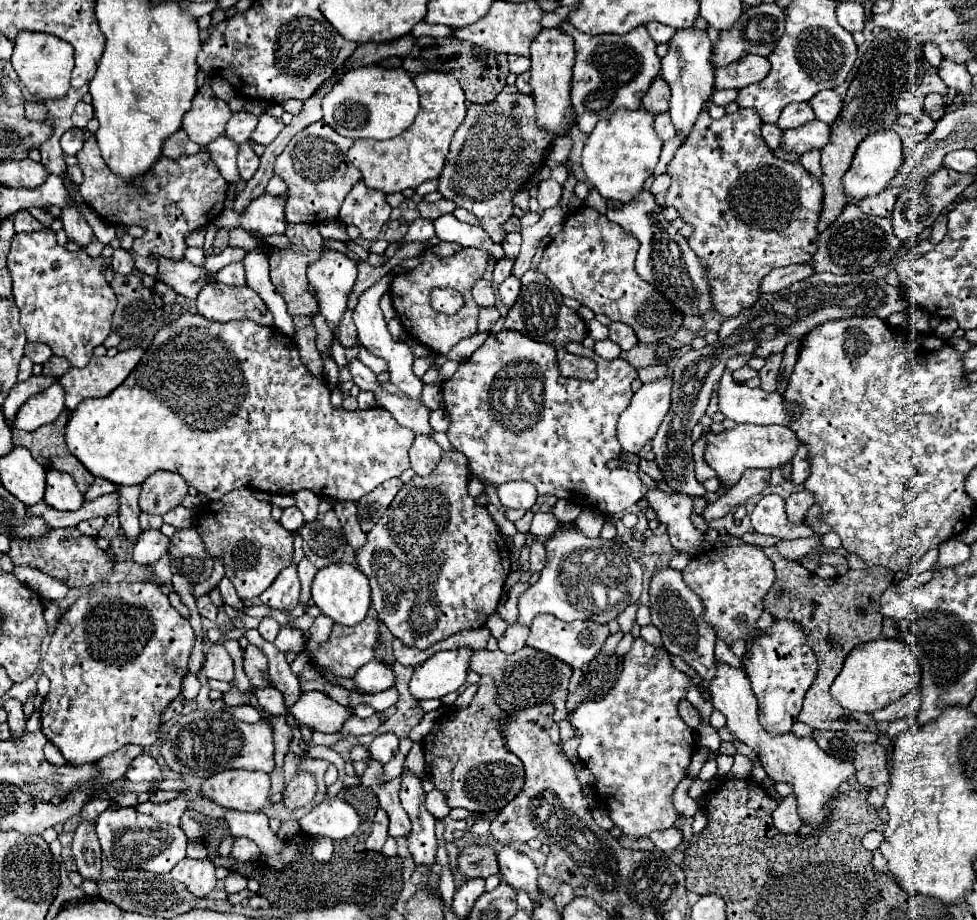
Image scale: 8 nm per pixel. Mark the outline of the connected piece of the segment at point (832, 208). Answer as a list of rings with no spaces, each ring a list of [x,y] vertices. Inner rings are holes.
[[[880,30],[880,34],[872,40],[868,46],[862,64],[844,96],[844,106],[840,116],[836,118],[836,124],[830,126],[832,138],[828,146],[824,146],[820,164],[822,164],[822,188],[824,188],[824,202],[822,202],[822,212],[820,212],[820,222],[818,222],[818,232],[826,230],[836,216],[842,212],[844,204],[844,192],[842,192],[842,176],[848,170],[852,156],[858,148],[858,144],[872,132],[880,130],[890,130],[892,124],[898,120],[898,110],[896,110],[896,98],[906,92],[906,90],[916,90],[922,82],[924,76],[924,54],[922,46],[912,42],[910,38],[904,38],[896,32]]]

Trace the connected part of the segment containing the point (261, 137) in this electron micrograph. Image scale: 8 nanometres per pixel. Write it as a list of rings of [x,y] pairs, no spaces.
[[[262,114],[260,120],[258,120],[258,126],[256,126],[254,134],[252,134],[252,140],[266,146],[280,134],[282,128],[284,128],[284,122],[280,118],[272,118],[268,114]]]

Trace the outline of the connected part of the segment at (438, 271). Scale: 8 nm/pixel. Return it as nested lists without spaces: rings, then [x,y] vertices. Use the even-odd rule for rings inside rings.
[[[464,248],[458,254],[450,256],[448,260],[438,260],[434,254],[424,254],[422,264],[414,270],[406,270],[394,276],[390,284],[390,296],[392,304],[396,308],[396,314],[408,332],[410,338],[430,348],[434,354],[448,354],[462,338],[468,338],[476,334],[476,322],[478,322],[478,306],[470,296],[472,286],[476,280],[482,278],[484,270],[488,266],[488,252],[476,250],[476,248]],[[432,288],[454,288],[464,296],[464,306],[456,314],[440,314],[430,306],[430,290]]]

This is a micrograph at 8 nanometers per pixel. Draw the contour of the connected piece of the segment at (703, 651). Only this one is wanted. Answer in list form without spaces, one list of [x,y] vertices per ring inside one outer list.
[[[662,568],[654,574],[650,584],[650,606],[652,606],[652,624],[660,630],[662,642],[670,654],[682,656],[694,672],[702,678],[700,688],[708,688],[708,682],[716,676],[716,660],[714,660],[714,646],[716,634],[714,630],[702,620],[702,604],[700,598],[684,586],[682,574],[672,568]]]

